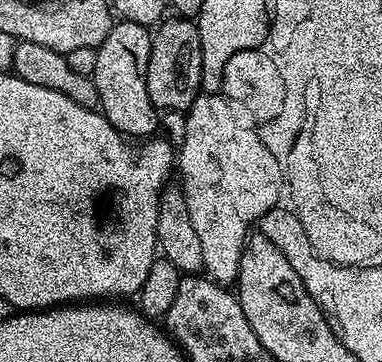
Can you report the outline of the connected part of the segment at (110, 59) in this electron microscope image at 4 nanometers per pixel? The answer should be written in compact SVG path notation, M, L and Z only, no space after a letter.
M121 20L114 23L107 38L103 38L96 49L92 77L99 94L99 111L126 138L149 138L156 133L153 131L157 128L159 109L151 102L151 94L147 94L147 60L151 58L152 41L153 37L146 25Z

